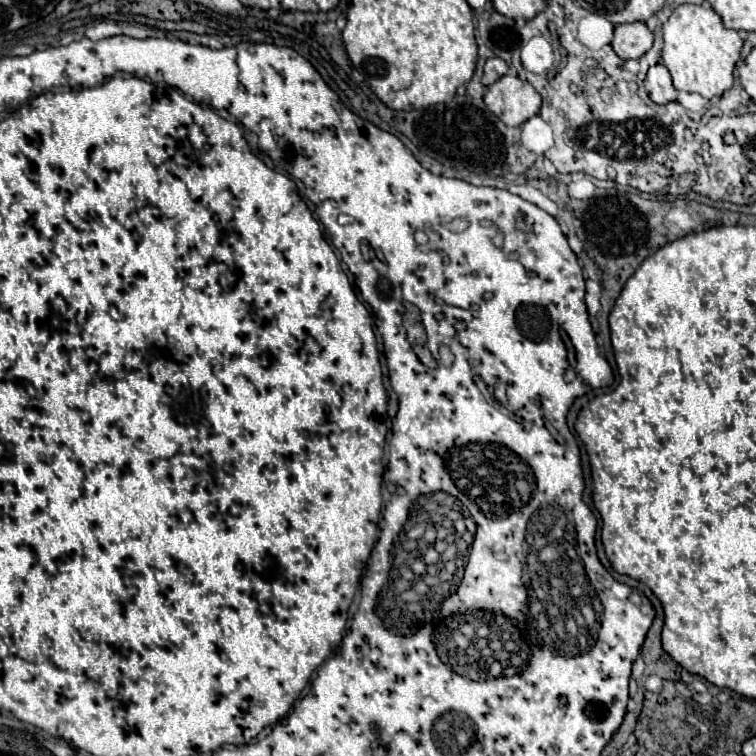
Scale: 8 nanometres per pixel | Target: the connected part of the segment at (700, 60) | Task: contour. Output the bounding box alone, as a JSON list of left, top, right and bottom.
[662,4,740,100]

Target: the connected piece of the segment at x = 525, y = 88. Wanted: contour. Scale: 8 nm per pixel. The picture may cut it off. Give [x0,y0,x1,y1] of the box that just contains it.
[484,74,542,126]

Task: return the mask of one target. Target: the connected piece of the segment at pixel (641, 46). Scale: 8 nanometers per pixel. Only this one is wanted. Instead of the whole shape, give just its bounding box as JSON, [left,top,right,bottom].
[610,22,654,60]

